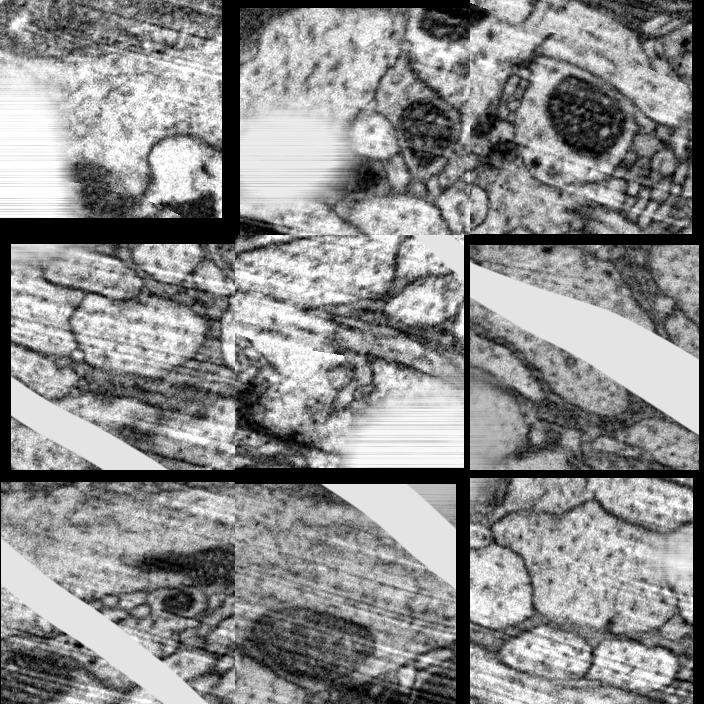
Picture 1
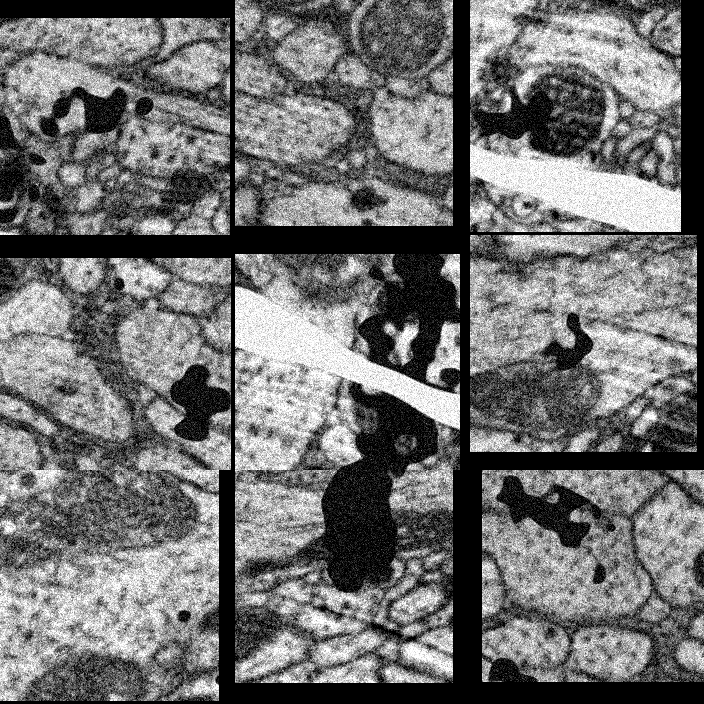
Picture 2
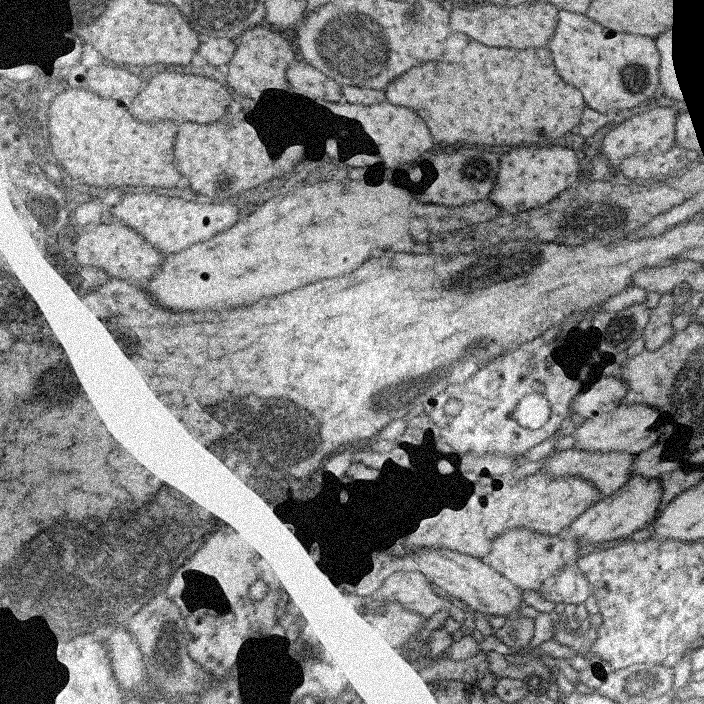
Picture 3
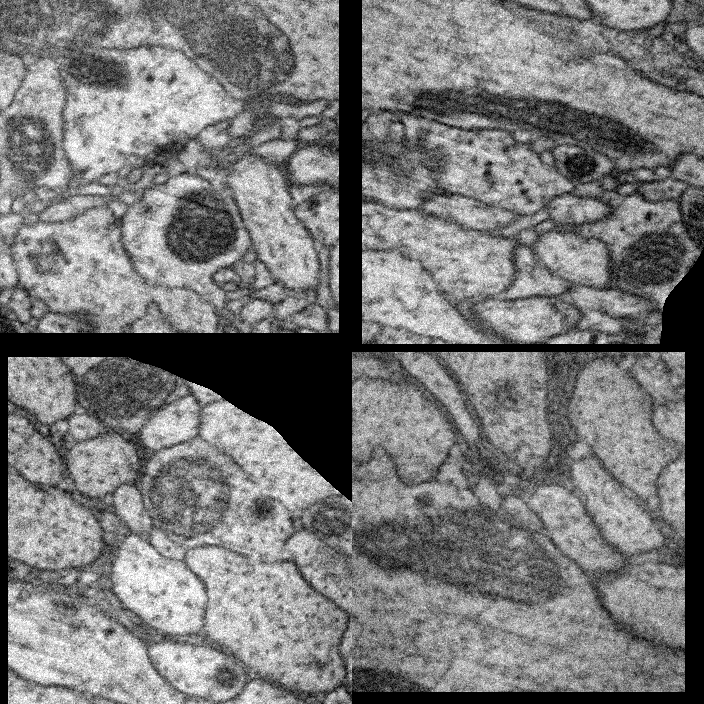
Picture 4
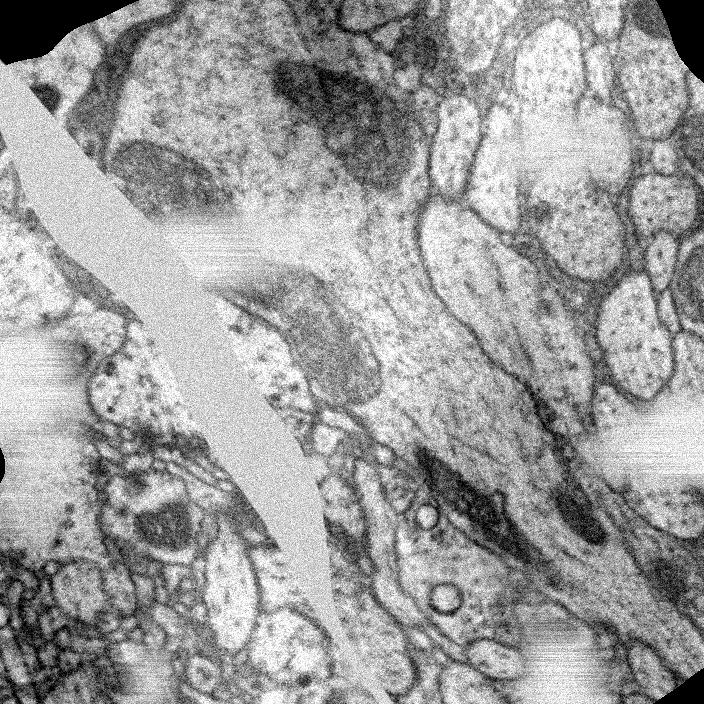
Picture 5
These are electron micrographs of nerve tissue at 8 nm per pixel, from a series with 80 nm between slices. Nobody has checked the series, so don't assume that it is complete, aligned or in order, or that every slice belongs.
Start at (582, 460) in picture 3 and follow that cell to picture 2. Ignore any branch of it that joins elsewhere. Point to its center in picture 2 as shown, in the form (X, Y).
(178, 26)

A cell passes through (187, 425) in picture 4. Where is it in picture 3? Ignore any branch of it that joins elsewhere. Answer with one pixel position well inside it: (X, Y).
(286, 6)

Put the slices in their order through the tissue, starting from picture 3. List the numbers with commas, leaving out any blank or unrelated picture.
3, 5, 4, 2, 1

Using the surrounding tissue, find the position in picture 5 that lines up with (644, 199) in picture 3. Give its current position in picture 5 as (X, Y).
(702, 602)

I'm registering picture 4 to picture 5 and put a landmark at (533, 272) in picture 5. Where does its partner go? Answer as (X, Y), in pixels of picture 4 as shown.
(30, 584)

